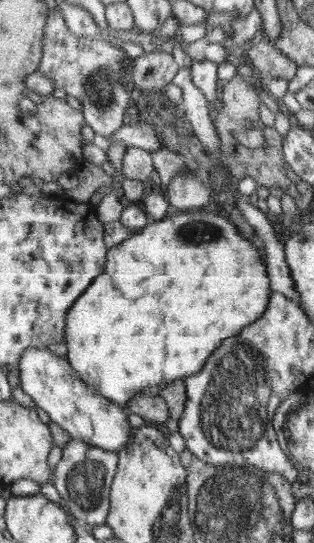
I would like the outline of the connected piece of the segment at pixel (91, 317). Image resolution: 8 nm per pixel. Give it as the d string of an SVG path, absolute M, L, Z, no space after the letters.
M173 211L163 220L148 224L140 231L134 232L130 239L124 241L123 244L114 246L107 253L107 264L104 272L95 279L91 288L84 293L79 301L73 306L73 309L67 318L67 343L68 361L72 364L72 368L80 374L80 378L98 394L108 397L115 404L127 409L130 400L134 396L140 396L144 393L155 393L164 389L173 381L185 379L202 371L204 365L210 360L210 357L220 348L222 341L228 337L236 337L237 333L242 331L248 325L254 324L263 316L270 301L271 289L270 279L266 277L267 271L264 271L264 265L260 265L260 253L258 249L244 237L238 235L236 227L220 217L220 215L212 215L212 213L199 213L193 211Z

